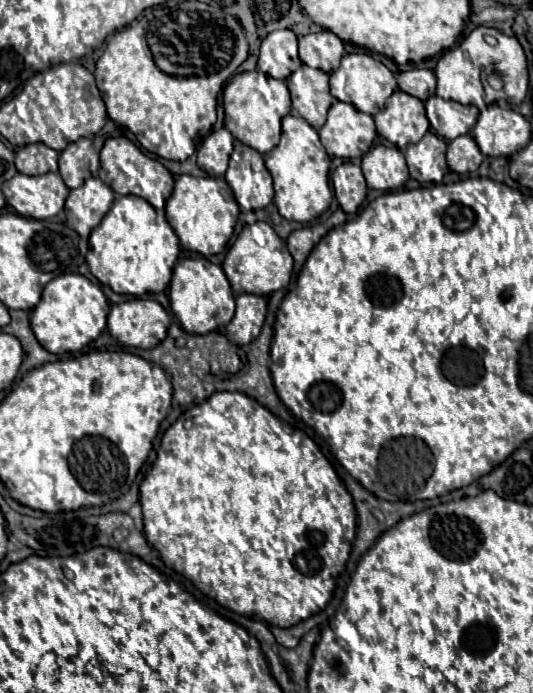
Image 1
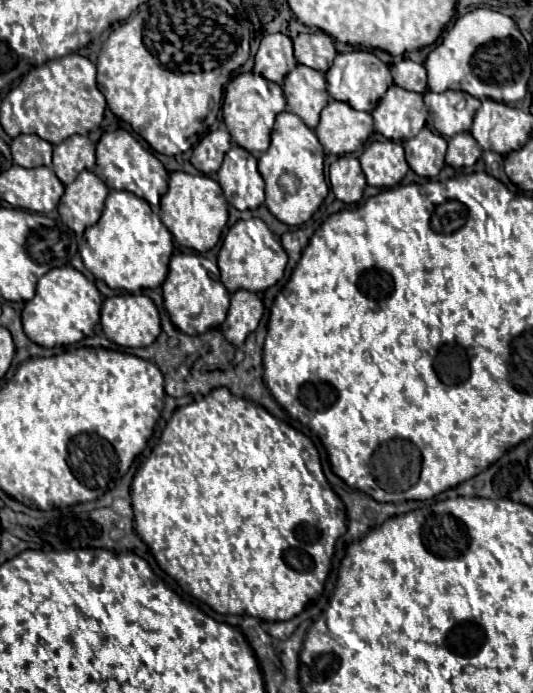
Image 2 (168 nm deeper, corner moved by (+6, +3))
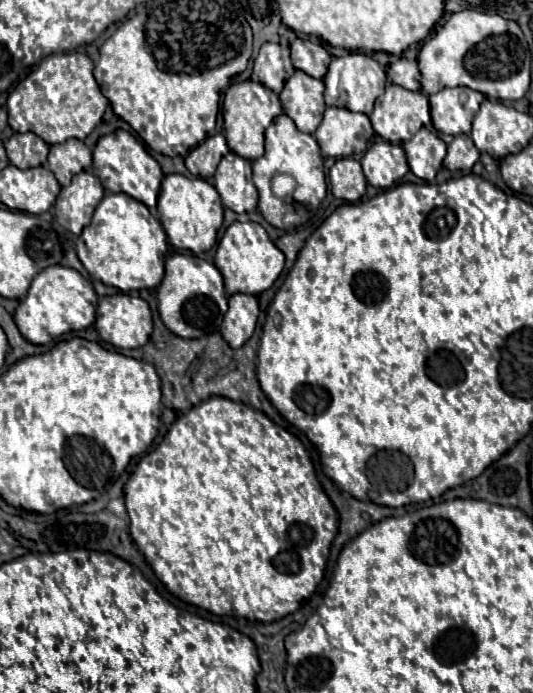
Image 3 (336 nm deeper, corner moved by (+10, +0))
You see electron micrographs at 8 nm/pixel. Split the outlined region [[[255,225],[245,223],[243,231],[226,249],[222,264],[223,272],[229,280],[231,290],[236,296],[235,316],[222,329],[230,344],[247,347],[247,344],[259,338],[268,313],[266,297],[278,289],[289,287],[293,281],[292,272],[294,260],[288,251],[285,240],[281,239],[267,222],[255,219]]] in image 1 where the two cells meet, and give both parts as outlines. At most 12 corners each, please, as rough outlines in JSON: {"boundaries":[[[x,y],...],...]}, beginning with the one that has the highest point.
{"boundaries":[[[267,222],[245,223],[222,268],[235,296],[267,297],[294,260]],[[236,296],[235,316],[222,329],[230,344],[259,338],[266,297]]]}

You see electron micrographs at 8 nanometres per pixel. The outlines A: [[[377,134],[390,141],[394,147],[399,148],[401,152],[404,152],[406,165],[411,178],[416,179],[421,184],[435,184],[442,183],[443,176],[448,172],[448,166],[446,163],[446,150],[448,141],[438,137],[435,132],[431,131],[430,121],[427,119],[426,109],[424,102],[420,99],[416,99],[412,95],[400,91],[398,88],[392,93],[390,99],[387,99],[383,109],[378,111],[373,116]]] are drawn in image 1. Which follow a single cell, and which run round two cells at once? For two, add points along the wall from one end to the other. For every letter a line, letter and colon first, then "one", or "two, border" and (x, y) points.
A: two, border (430, 131), (425, 133), (416, 142), (410, 143), (404, 151)

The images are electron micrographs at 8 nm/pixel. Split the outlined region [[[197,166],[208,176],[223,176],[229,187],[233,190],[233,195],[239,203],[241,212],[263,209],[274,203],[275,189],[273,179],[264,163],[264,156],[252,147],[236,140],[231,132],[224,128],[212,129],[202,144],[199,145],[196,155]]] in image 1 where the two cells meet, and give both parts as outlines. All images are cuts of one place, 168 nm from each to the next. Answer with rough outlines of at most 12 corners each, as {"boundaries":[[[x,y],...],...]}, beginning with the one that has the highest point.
{"boundaries":[[[212,129],[199,145],[197,166],[224,176],[234,149],[229,130]],[[234,140],[223,176],[241,212],[274,203],[264,156]]]}

